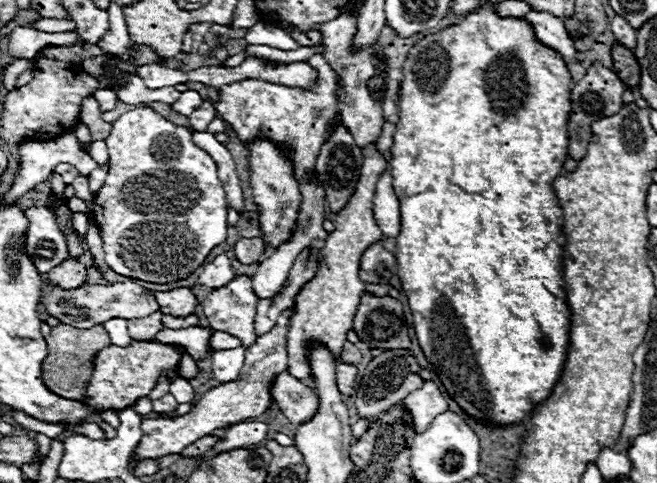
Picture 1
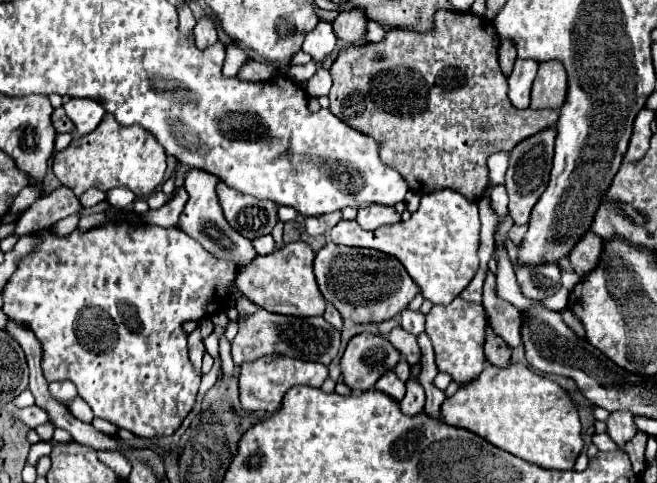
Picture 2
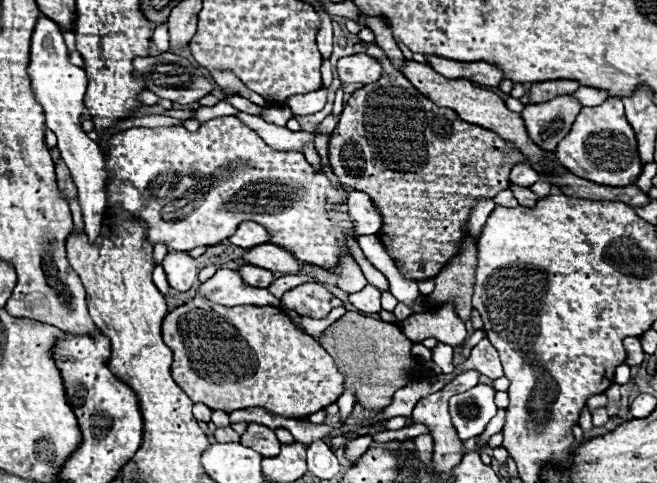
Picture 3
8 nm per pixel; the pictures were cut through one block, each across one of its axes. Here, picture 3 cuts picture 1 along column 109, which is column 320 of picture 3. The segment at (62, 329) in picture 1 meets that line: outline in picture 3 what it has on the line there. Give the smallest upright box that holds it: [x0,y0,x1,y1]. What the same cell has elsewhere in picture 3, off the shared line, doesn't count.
[318,312,422,410]

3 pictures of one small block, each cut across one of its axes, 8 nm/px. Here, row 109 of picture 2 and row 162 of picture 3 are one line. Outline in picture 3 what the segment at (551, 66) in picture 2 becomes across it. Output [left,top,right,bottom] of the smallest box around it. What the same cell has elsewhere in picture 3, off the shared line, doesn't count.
[404,60,556,164]

